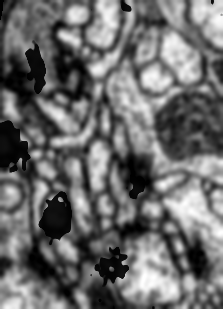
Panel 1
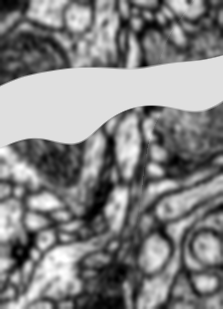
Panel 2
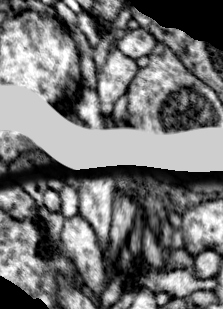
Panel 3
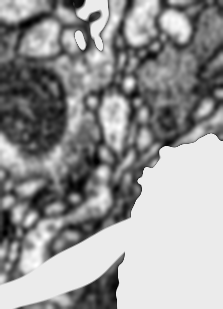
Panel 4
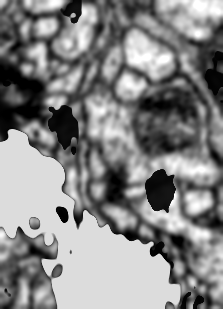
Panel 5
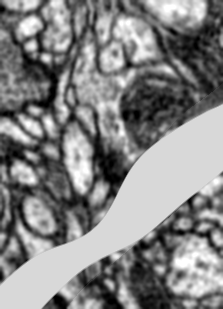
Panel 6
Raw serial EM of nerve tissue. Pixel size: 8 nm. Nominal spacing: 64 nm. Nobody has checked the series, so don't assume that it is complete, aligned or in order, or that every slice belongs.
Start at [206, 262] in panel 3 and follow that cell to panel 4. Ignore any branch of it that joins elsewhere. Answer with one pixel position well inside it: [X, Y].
[181, 31]

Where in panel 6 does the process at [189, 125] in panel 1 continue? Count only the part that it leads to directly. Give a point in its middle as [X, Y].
[157, 112]

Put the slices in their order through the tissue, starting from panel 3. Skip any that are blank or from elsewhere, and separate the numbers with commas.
3, 5, 1, 6, 2, 4

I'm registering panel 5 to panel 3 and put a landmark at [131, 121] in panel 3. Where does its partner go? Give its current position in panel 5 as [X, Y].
[124, 172]

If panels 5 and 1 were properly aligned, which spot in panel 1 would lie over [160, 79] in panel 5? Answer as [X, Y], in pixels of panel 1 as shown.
[186, 81]

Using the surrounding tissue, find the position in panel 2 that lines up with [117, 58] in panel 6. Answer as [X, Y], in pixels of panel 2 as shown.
[70, 24]

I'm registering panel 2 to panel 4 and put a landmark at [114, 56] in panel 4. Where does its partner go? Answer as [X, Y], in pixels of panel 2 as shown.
[116, 16]

